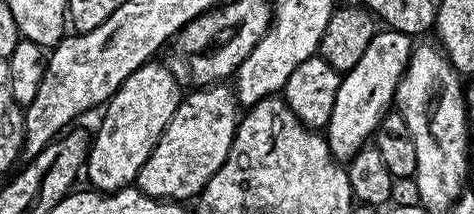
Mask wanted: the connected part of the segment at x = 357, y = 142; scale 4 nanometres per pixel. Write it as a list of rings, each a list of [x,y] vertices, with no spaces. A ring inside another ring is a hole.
[[[382,28],[375,33],[372,44],[368,44],[360,64],[342,74],[340,92],[336,92],[336,104],[332,108],[332,120],[328,127],[330,150],[335,158],[355,158],[359,150],[377,135],[378,127],[395,105],[398,82],[406,72],[411,53],[411,35]]]

